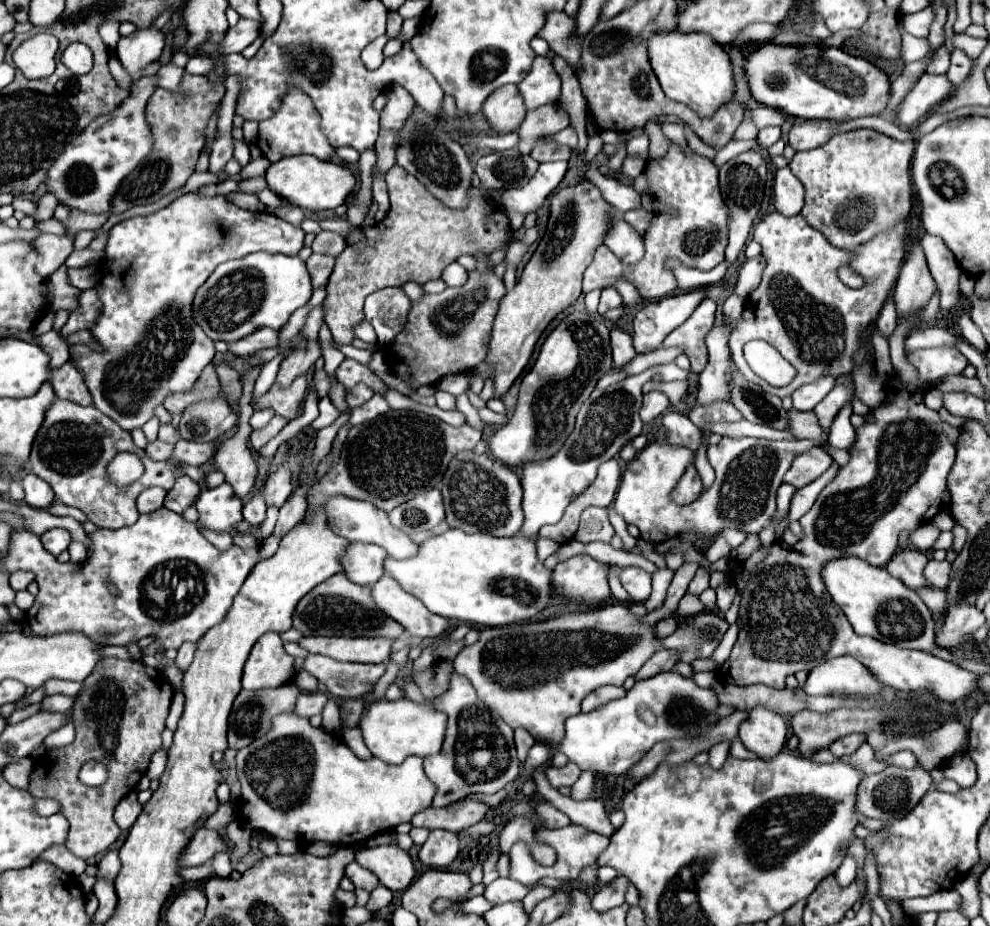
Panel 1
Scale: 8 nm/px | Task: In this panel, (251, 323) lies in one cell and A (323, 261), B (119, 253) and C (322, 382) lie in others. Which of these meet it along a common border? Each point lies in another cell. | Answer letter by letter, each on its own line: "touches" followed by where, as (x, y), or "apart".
A: touches (309, 275)
B: touches (210, 274)
C: apart

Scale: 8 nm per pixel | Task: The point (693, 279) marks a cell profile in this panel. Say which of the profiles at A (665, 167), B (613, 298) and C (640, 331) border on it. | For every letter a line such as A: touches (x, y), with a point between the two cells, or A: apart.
A: touches (671, 272)
B: apart
C: touches (691, 290)

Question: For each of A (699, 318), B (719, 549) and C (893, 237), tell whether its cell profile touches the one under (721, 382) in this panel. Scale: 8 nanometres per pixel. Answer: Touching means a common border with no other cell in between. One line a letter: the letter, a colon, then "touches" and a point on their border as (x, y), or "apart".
A: touches (706, 348)
B: apart
C: touches (729, 348)

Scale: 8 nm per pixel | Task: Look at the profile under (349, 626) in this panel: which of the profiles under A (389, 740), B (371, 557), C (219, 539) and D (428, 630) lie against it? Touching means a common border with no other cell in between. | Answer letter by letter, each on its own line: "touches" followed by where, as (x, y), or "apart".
A: apart
B: touches (352, 581)
C: apart
D: touches (384, 613)

